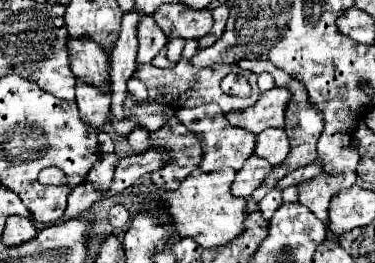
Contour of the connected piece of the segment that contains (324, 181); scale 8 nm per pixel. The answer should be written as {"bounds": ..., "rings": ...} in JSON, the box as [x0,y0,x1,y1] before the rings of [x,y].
{"bounds":[299,172,357,224],"rings":[[[321,172],[319,176],[301,182],[299,188],[299,202],[303,206],[307,206],[321,222],[327,224],[327,210],[329,210],[329,202],[335,196],[335,192],[339,192],[341,188],[349,188],[353,186],[357,180],[355,172],[337,172],[337,174],[327,174]]]}

